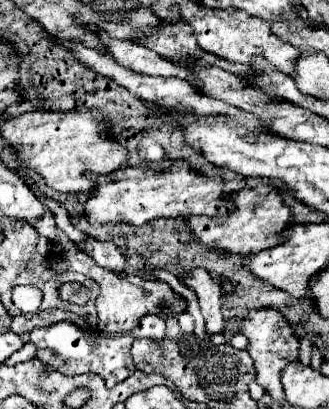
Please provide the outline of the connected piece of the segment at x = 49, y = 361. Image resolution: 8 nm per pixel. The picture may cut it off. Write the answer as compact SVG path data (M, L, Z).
M65 321L51 327L33 329L29 337L37 345L37 359L65 375L97 373L105 381L105 385L111 389L117 383L125 381L131 373L135 373L135 365L129 353L135 341L133 335L95 335L93 337L91 333L79 329L77 325Z

